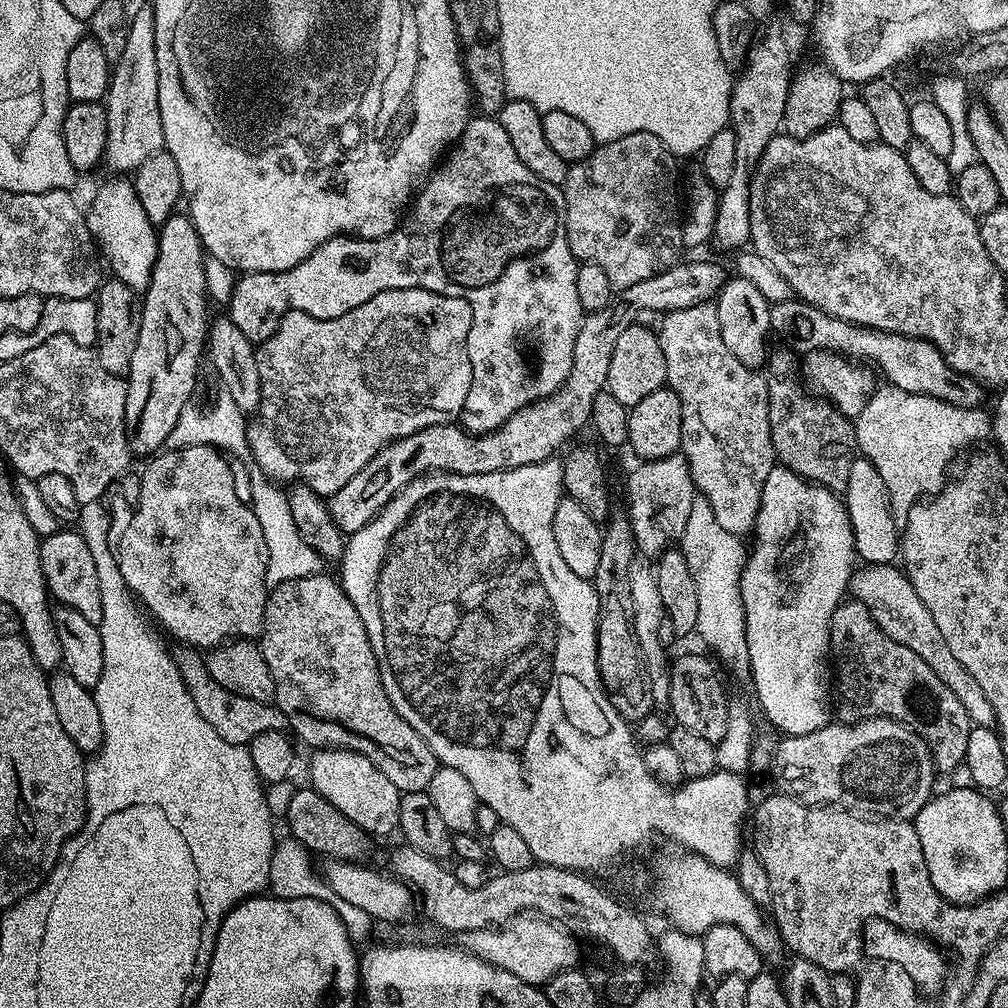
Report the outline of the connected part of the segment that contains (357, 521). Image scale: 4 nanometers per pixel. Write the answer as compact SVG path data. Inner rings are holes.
M708 260L684 263L677 262L672 268L654 274L654 278L634 282L634 286L623 289L601 312L587 313L576 335L566 382L554 394L535 400L515 412L493 432L469 434L455 423L437 422L409 436L401 436L378 450L378 454L374 454L374 458L370 458L370 462L366 462L366 466L362 466L362 470L346 482L346 486L342 486L342 490L327 497L328 512L340 531L351 534L362 530L362 526L370 523L410 481L429 472L490 474L553 459L557 455L556 448L562 447L583 424L591 421L595 396L605 391L608 382L612 353L608 346L616 341L618 334L622 334L638 310L667 314L707 304L719 296L726 279L722 265L711 264Z

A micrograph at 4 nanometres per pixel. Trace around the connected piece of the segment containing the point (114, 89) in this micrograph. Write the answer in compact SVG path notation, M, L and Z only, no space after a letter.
M151 7L138 10L128 22L126 46L122 50L122 58L115 61L110 72L108 82L108 95L106 97L108 110L108 141L104 151L103 163L109 164L116 174L132 174L150 154L164 148L164 135L162 134L162 114L158 106L158 54L154 42L154 14Z

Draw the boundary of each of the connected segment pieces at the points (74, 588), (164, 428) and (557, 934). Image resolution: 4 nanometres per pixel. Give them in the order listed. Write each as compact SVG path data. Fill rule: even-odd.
M57 530L54 534L43 537L40 541L40 561L51 599L57 605L78 610L82 618L99 626L102 622L104 607L102 606L102 590L98 582L98 566L94 566L92 546L85 542L83 535L79 531Z
M173 214L165 224L159 225L156 265L148 288L142 293L138 346L134 346L134 358L130 358L130 370L126 377L126 426L128 447L132 449L133 457L151 458L165 447L170 432L179 421L179 416L189 407L191 400L188 399L196 388L196 375L200 372L200 355L201 358L205 355L210 327L210 299L204 273L205 259L204 246L200 243L198 230L192 225L191 216Z
M521 914L507 924L459 933L458 940L464 951L537 986L547 984L563 968L575 968L581 963L577 937L567 928L535 914Z

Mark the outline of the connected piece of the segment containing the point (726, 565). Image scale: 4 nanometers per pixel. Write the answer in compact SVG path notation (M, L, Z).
M697 494L694 506L690 506L690 518L686 518L686 530L678 541L678 547L686 558L686 566L690 566L690 574L694 578L694 590L698 590L696 632L716 651L715 659L721 665L729 664L747 673L750 665L747 638L744 636L743 598L740 596L740 574L744 568L746 548L740 542L739 535L718 526L710 502Z

